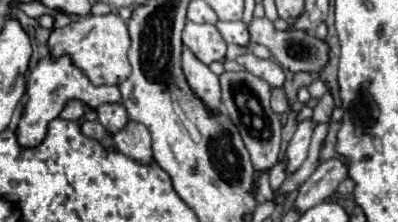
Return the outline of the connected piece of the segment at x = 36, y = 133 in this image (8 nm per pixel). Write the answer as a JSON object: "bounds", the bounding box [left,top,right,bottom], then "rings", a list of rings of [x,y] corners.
{"bounds":[16,54,120,148],"rings":[[[52,54],[40,58],[36,68],[30,72],[26,96],[28,98],[24,102],[24,112],[16,128],[16,138],[22,148],[40,146],[48,132],[48,124],[60,116],[60,112],[70,100],[80,100],[88,104],[88,108],[98,108],[100,104],[106,104],[106,102],[120,102],[118,86],[94,86],[88,80],[88,76],[74,66],[70,56],[52,56]]]}

